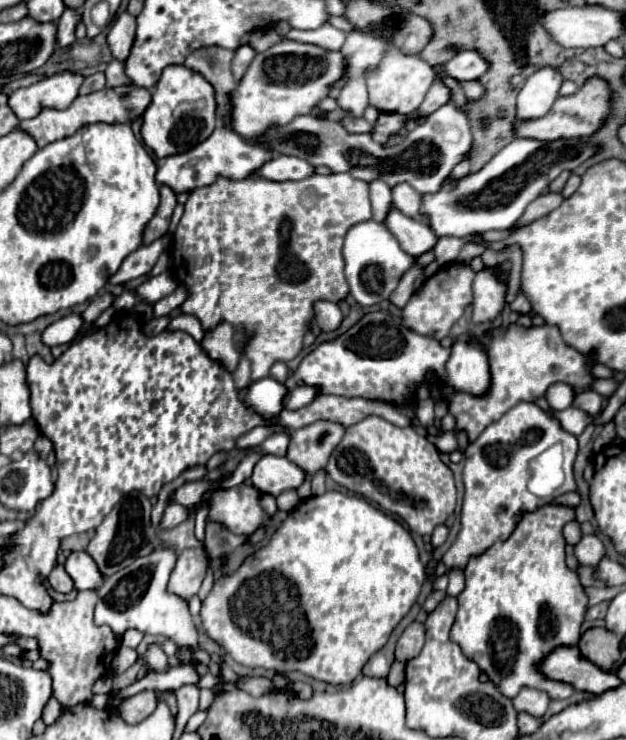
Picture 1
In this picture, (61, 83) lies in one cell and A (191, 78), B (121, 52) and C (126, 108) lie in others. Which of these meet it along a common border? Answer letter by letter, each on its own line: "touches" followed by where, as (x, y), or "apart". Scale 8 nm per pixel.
A: apart
B: apart
C: touches (50, 108)

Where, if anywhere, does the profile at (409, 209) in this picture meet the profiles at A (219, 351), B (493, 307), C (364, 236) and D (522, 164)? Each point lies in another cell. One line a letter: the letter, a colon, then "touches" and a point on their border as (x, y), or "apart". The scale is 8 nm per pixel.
A: apart
B: apart
C: apart
D: touches (419, 209)

